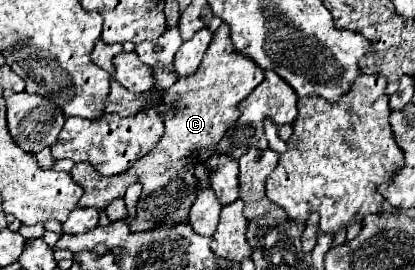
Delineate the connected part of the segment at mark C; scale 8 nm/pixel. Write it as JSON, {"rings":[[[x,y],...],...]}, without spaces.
{"rings":[[[221,24],[213,34],[213,42],[205,54],[205,60],[201,62],[199,72],[187,78],[177,78],[177,82],[165,92],[165,106],[175,110],[165,116],[165,134],[153,148],[153,152],[145,154],[121,176],[111,178],[101,176],[89,164],[75,164],[71,168],[71,178],[85,190],[77,206],[97,210],[107,208],[115,198],[123,198],[125,190],[131,184],[139,182],[143,186],[143,192],[137,204],[137,216],[129,220],[131,232],[147,232],[165,224],[187,222],[193,200],[199,192],[199,182],[193,172],[195,160],[205,162],[215,152],[219,140],[239,118],[239,102],[247,98],[261,80],[263,70],[257,68],[257,64],[253,64],[251,60],[245,60],[245,56],[237,56],[237,52],[233,52],[233,44],[229,44],[229,26]]]}

